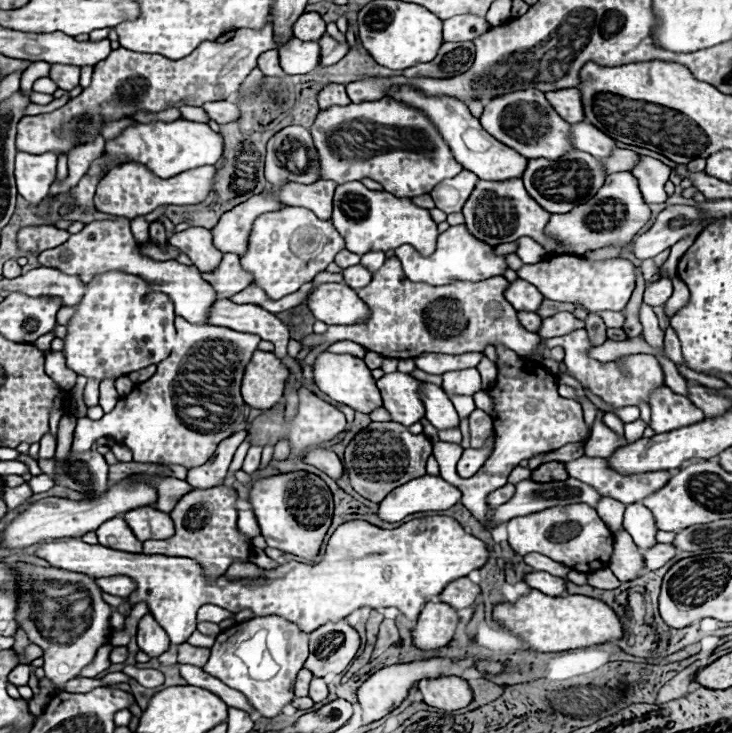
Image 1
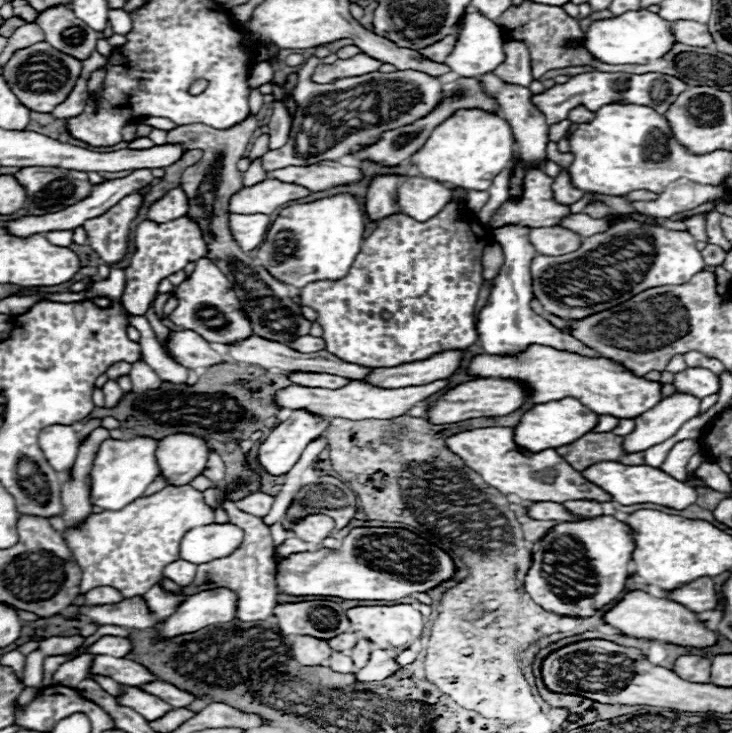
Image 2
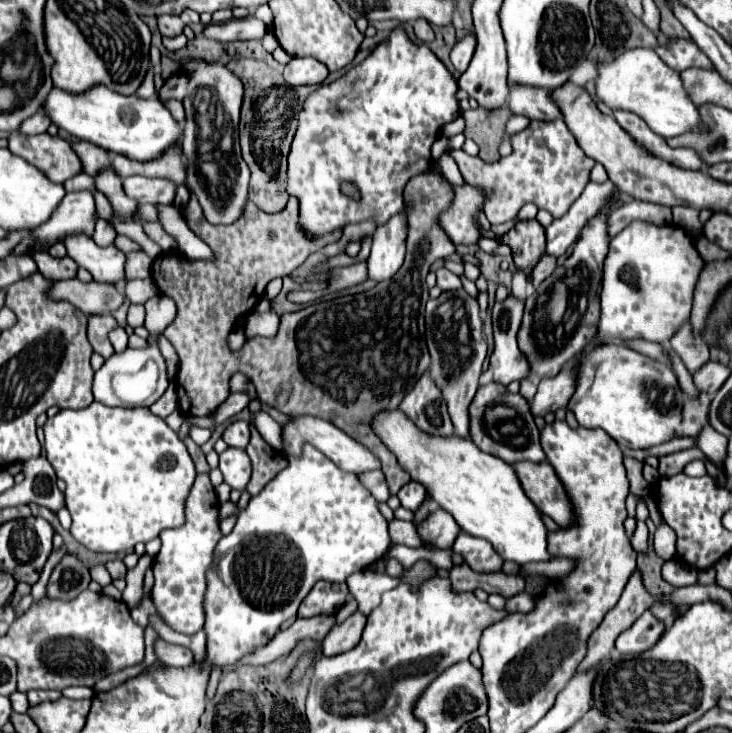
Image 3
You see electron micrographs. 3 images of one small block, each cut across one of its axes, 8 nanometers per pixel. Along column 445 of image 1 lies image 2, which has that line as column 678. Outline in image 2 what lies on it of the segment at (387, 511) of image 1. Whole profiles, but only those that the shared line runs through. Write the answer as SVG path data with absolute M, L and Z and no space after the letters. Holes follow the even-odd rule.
M598 462L596 466L590 466L588 470L584 470L582 476L588 478L590 482L594 482L596 486L600 486L602 490L606 490L608 494L612 494L612 500L622 506L650 502L650 504L660 504L666 508L684 510L696 502L694 486L672 478L670 474L662 472L660 468L652 468L652 466L644 466L644 464L642 466L626 466L626 464L618 464L618 462Z

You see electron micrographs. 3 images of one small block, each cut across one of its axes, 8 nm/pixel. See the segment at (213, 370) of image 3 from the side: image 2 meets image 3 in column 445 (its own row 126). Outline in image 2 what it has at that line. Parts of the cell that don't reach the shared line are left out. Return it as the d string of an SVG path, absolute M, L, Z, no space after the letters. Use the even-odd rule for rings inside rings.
M250 114L244 122L240 122L240 126L232 126L228 130L212 130L210 126L176 126L174 130L166 132L168 136L166 140L182 142L188 148L200 148L204 152L198 166L190 166L184 170L180 186L188 196L188 204L190 204L188 214L198 220L204 232L204 240L208 242L206 258L210 258L234 284L236 296L240 298L240 304L244 306L244 312L252 322L252 334L272 342L288 344L292 342L292 338L310 334L312 322L302 316L300 312L302 306L292 300L286 284L272 278L262 266L254 262L254 258L250 258L246 252L240 250L240 246L236 246L236 240L232 238L228 226L230 198L232 194L236 194L236 190L244 186L242 172L236 172L232 168L236 168L236 162L246 154L246 146L256 128L258 128L258 120L254 114Z

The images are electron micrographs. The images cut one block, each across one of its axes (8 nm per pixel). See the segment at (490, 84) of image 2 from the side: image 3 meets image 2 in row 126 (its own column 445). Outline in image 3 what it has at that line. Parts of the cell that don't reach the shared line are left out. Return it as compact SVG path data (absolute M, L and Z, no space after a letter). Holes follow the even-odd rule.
M438 508L434 514L430 512L418 526L418 536L422 540L422 544L436 544L436 548L452 548L460 528L454 522L454 518L444 512L442 508Z

